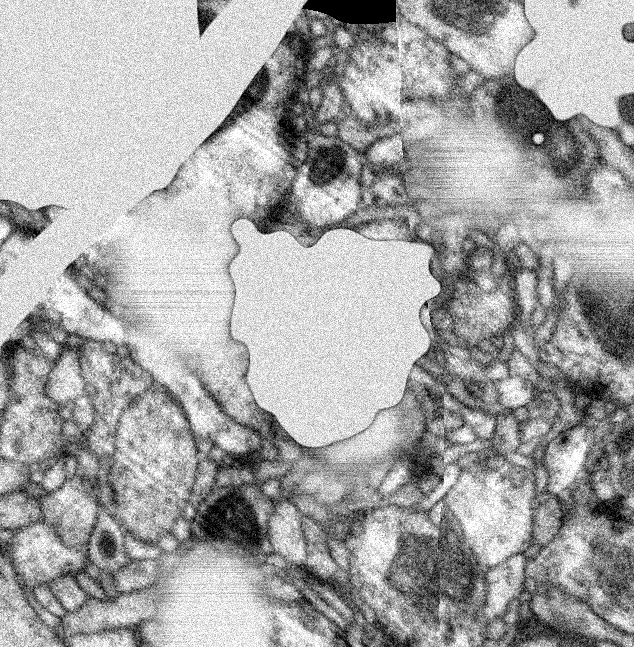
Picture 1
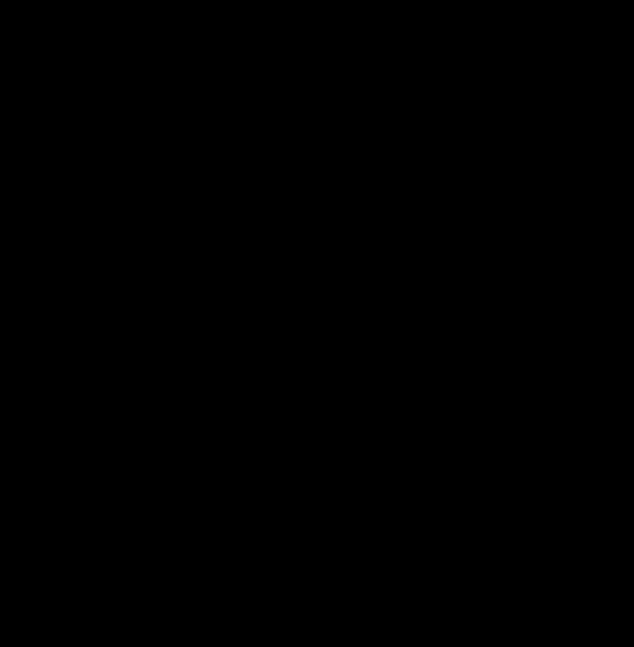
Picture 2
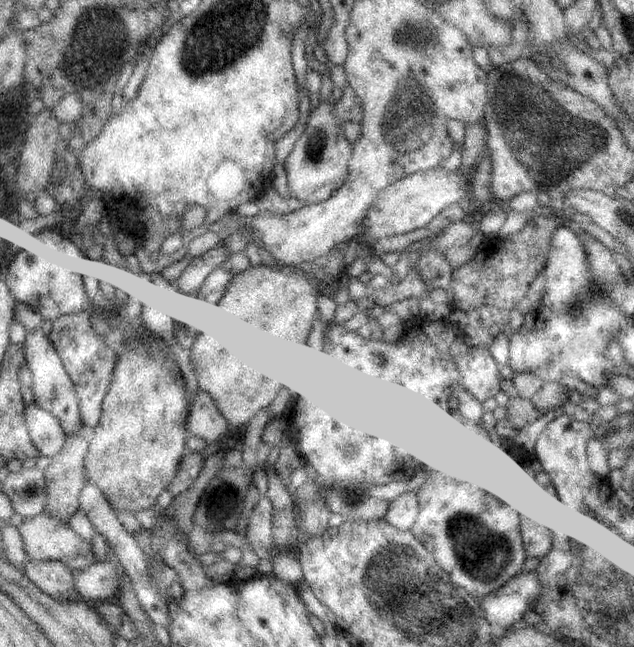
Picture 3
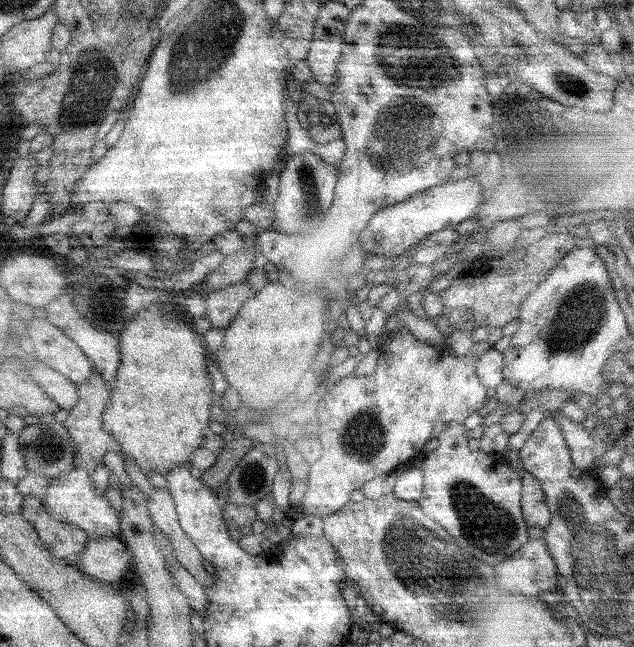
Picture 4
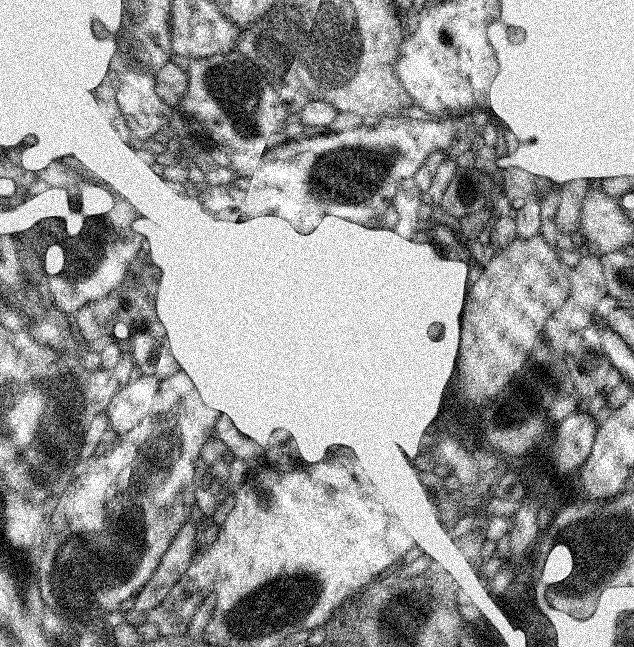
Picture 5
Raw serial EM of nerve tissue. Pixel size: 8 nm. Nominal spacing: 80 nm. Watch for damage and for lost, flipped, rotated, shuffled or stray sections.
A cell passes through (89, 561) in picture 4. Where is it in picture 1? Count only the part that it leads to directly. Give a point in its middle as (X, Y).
(135, 575)

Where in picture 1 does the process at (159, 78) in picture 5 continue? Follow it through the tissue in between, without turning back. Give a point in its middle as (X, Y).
(547, 516)

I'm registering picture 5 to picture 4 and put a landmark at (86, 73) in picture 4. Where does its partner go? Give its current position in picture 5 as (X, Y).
(408, 637)

